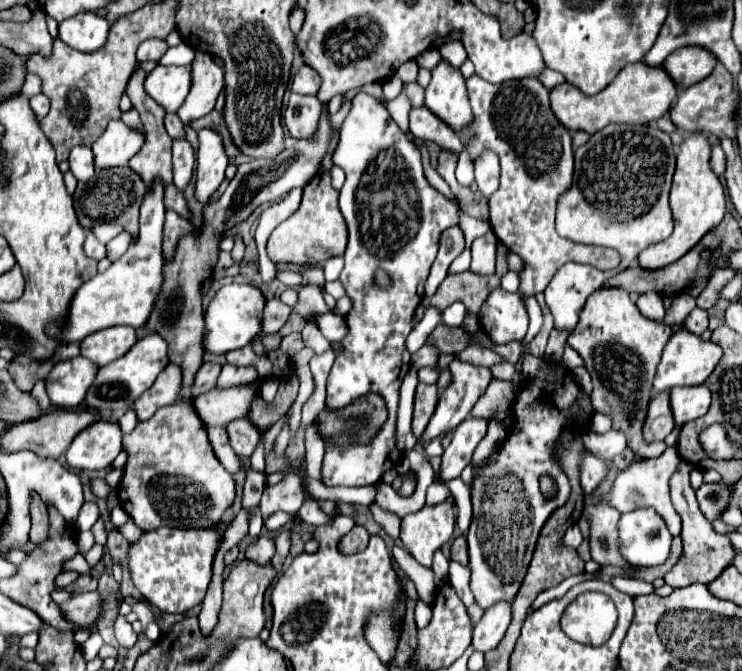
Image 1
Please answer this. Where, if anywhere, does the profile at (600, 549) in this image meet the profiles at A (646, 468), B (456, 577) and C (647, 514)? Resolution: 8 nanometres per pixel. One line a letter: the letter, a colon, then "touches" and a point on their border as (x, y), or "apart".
A: touches (613, 507)
B: apart
C: touches (619, 546)

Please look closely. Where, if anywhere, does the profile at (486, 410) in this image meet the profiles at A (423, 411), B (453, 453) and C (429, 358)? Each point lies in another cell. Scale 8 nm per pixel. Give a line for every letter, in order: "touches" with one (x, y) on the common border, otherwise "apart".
A: apart
B: touches (479, 417)
C: apart

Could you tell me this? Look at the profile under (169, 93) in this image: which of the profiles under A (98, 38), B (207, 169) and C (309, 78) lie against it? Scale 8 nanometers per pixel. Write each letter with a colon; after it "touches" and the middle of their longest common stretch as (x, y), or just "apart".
A: apart
B: apart
C: apart

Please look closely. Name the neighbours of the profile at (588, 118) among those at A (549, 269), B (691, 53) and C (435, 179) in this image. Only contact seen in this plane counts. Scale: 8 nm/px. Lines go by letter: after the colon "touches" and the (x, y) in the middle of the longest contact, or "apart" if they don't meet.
A: touches (555, 114)
B: touches (670, 77)
C: apart

